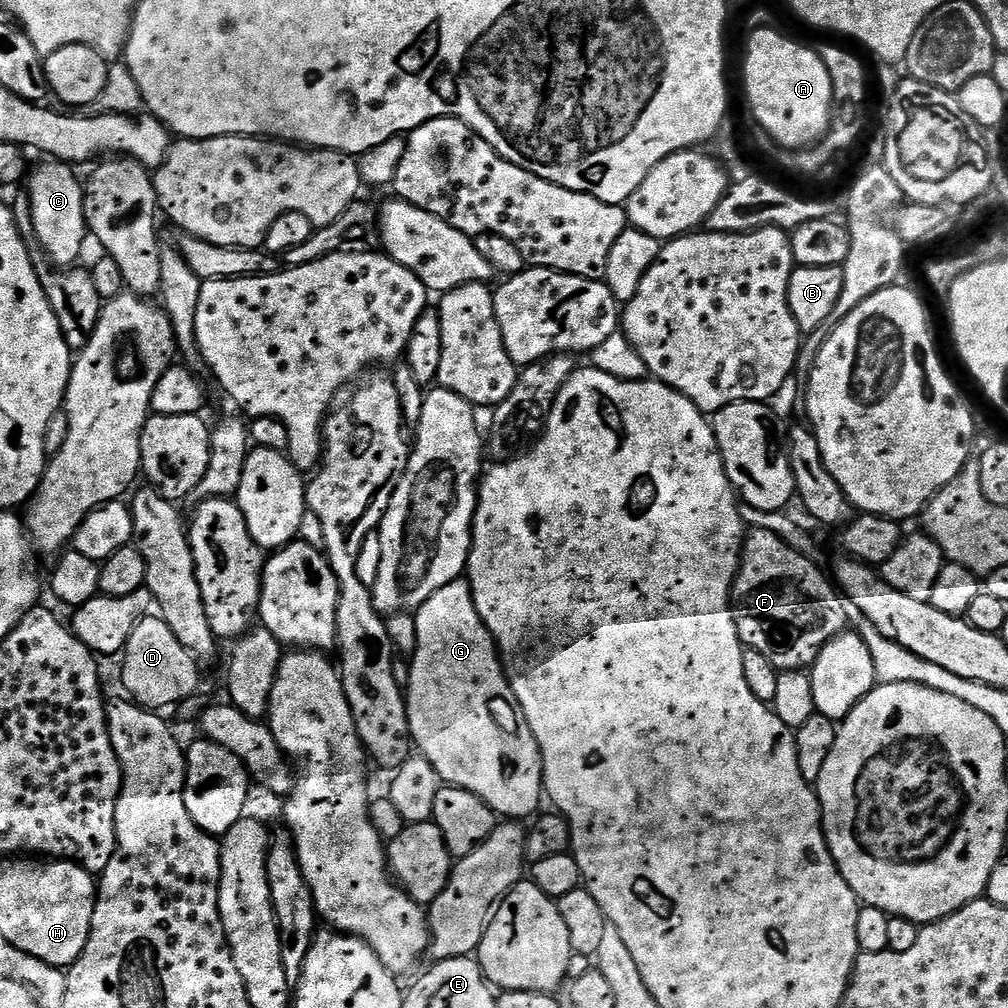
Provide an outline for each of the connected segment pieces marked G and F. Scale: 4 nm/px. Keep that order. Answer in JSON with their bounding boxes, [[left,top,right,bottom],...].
[[406,578,546,822],[730,528,849,672]]

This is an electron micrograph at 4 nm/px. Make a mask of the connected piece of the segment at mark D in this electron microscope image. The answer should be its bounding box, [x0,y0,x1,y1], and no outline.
[120,614,200,710]

